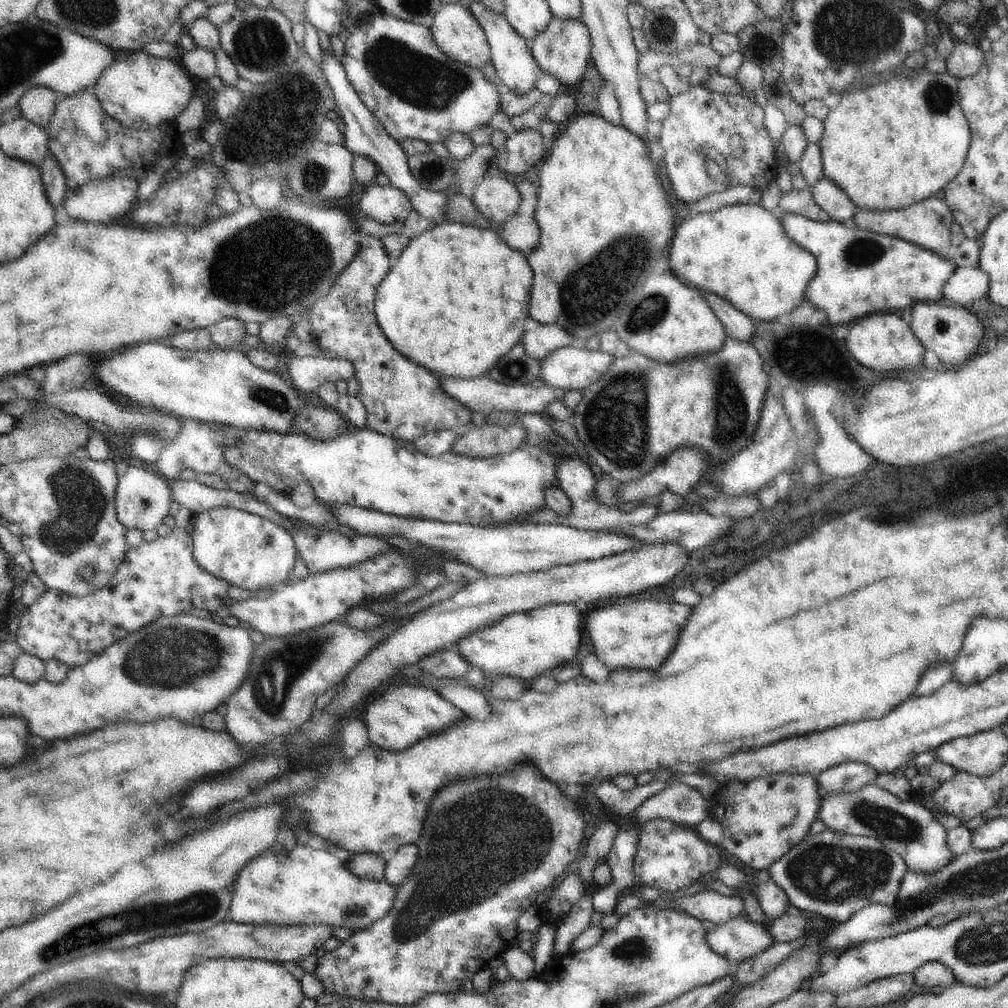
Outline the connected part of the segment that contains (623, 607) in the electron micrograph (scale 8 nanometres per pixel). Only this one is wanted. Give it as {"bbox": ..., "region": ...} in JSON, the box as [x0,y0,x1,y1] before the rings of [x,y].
{"bbox":[586,600,692,670],"region":[[[640,600],[624,601],[608,608],[600,608],[588,614],[586,632],[594,646],[600,662],[608,664],[608,670],[616,668],[648,668],[656,670],[674,650],[678,634],[688,620],[692,608],[674,602],[654,602]]]}

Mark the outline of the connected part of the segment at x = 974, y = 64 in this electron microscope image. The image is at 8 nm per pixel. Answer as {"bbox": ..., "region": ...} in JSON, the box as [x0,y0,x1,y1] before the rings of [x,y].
{"bbox":[946,39,986,80],"region":[[[970,39],[958,40],[952,54],[946,59],[947,72],[958,80],[973,77],[985,60],[986,54]]]}

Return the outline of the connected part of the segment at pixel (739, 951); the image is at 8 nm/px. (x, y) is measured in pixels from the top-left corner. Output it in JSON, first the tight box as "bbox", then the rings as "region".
{"bbox":[706,918,774,963],"region":[[[732,918],[725,921],[724,924],[716,924],[713,931],[706,932],[706,942],[708,942],[709,948],[719,956],[742,963],[744,960],[752,958],[752,956],[758,956],[758,954],[766,952],[772,946],[774,940],[772,940],[772,936],[766,928],[767,925],[756,924],[750,919]]]}

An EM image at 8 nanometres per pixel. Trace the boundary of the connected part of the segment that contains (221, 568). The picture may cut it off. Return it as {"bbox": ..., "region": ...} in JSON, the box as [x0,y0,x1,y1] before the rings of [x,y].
{"bbox":[191,507,298,595],"region":[[[233,507],[214,508],[195,517],[191,534],[193,556],[206,572],[238,588],[260,590],[263,595],[292,577],[298,553],[292,534],[280,524]]]}

